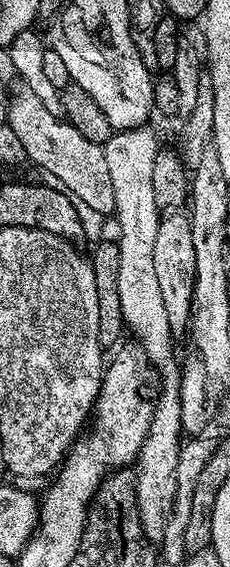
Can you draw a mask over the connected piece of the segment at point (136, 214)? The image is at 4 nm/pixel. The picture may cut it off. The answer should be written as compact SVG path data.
M141 127L138 129L121 129L113 132L112 138L103 145L106 155L106 167L110 167L110 183L114 187L114 201L116 212L114 220L120 228L118 236L118 299L122 299L122 315L124 324L129 330L136 332L139 348L143 356L148 357L160 368L160 373L164 376L164 386L160 389L160 394L154 397L153 419L150 422L150 429L146 434L145 442L142 443L139 456L134 462L134 472L136 475L136 498L138 499L138 509L142 519L144 534L153 543L160 543L164 540L164 527L166 524L166 514L171 510L172 498L176 496L176 468L180 458L180 446L182 444L182 434L184 424L182 423L182 403L180 402L180 375L181 370L176 369L176 361L172 358L172 340L174 334L170 323L166 319L166 303L162 303L162 291L158 288L158 274L154 271L154 242L158 236L158 223L162 216L160 204L154 199L154 159L158 142L156 133L152 127Z

